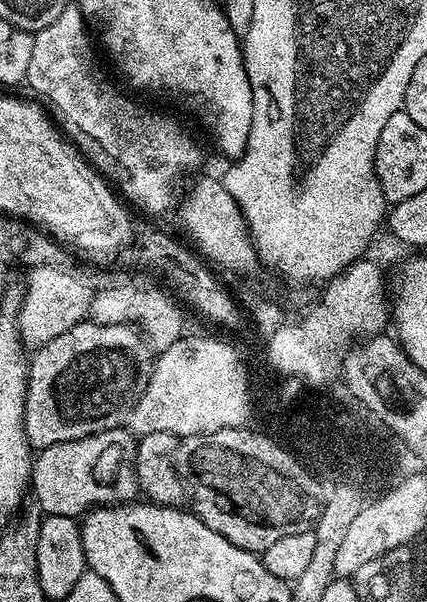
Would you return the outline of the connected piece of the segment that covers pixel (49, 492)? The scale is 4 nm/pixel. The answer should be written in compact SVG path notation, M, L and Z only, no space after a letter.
M118 426L105 432L90 434L77 440L65 440L49 448L38 451L31 463L30 493L35 494L38 509L47 516L65 516L78 519L92 508L101 506L118 506L136 501L135 494L140 493L137 472L135 471L136 435L130 429Z

